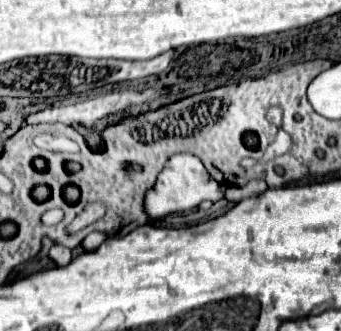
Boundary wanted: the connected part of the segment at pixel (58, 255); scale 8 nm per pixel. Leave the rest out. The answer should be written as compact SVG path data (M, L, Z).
M51 246L49 258L51 258L57 266L67 266L67 264L69 264L69 258L73 258L73 254L71 254L71 250L65 248L65 246Z

